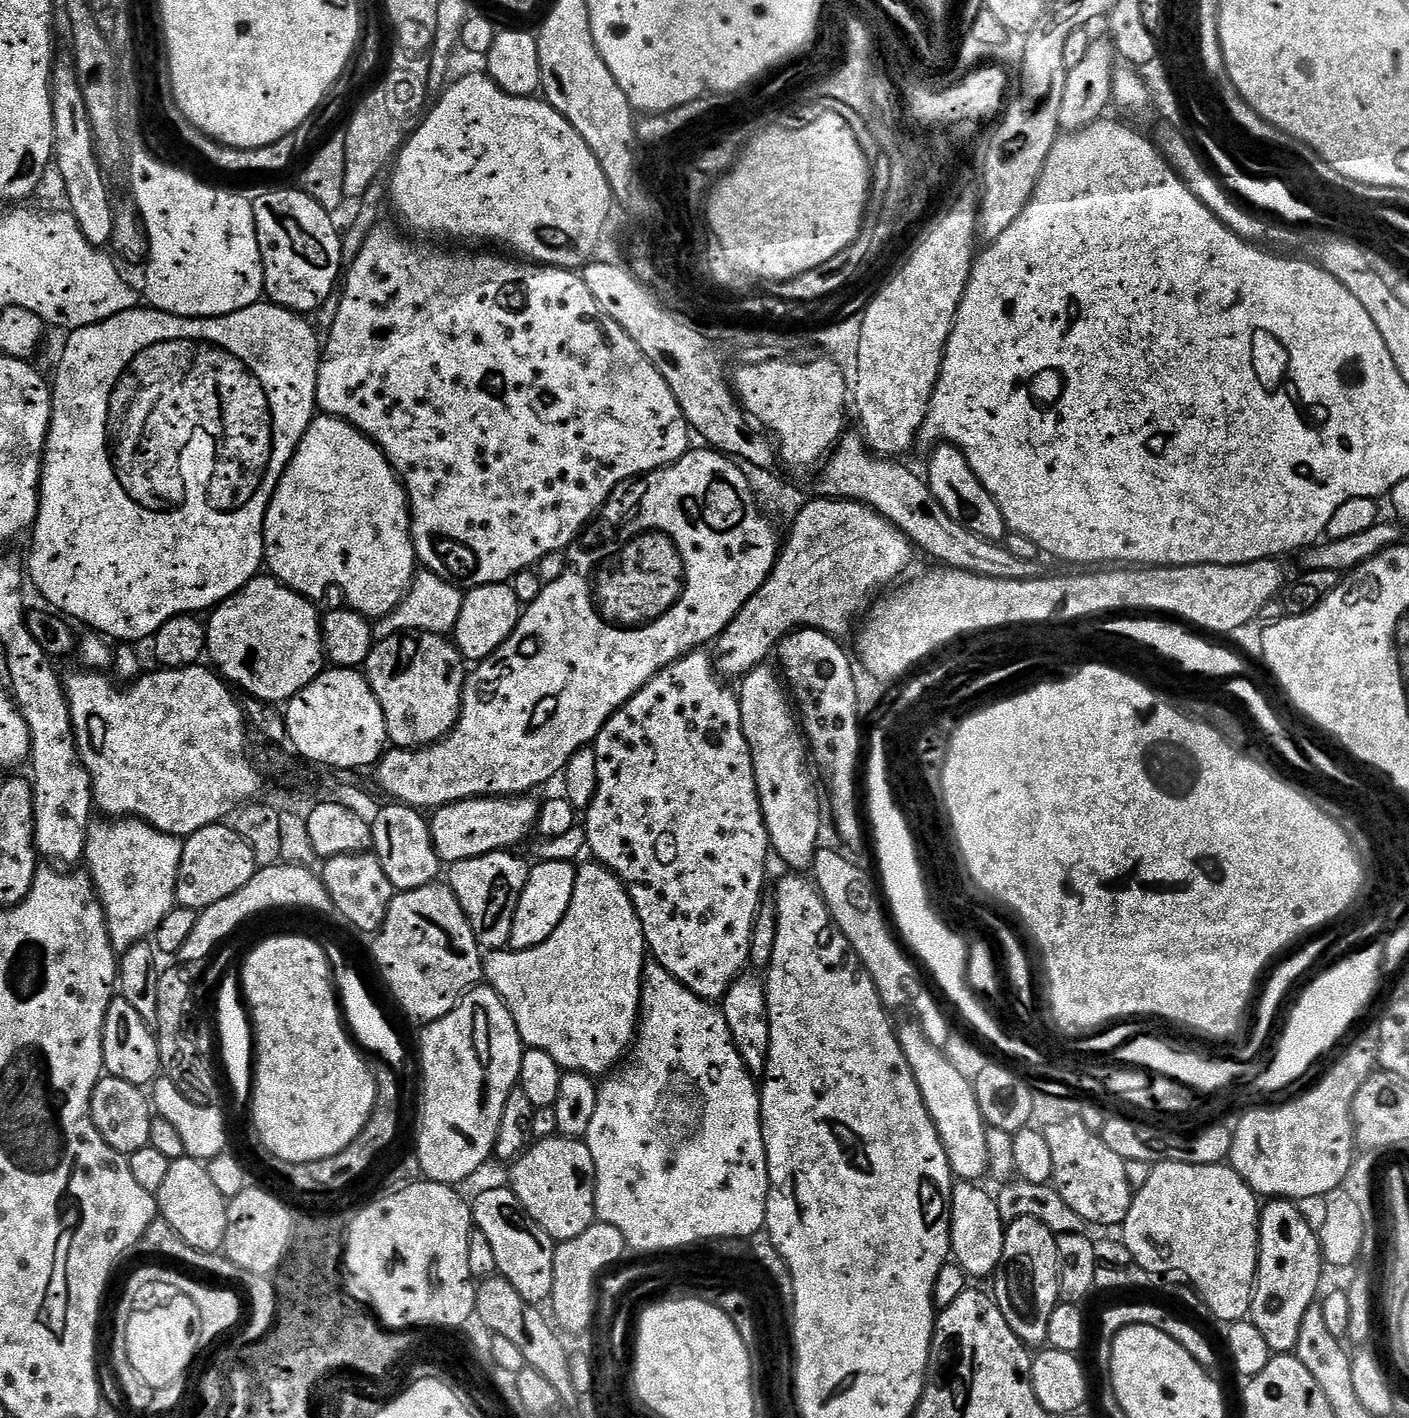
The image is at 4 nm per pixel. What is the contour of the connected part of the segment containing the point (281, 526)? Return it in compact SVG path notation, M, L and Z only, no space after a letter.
M323 414L317 415L310 422L310 426L306 430L306 434L300 440L300 444L296 447L296 452L292 455L292 461L286 466L286 470L282 474L282 478L276 484L276 492L272 496L272 501L270 506L266 510L266 518L264 519L264 564L266 565L267 571L271 575L275 576L285 588L292 588L293 591L297 592L300 596L306 596L309 600L313 602L320 602L320 599L327 594L328 588L337 588L338 591L344 595L343 603L347 605L351 611L359 612L361 616L365 618L381 618L383 616L388 616L400 603L403 602L404 596L407 595L408 590L412 587L412 581L418 572L418 561L416 558L416 547L412 544L412 525L410 523L410 509L408 506L408 494L404 491L403 483L399 476L397 476L396 471L392 469L392 464L389 460L384 457L384 452L381 448L376 445L376 443L371 440L369 436L365 436L363 432L358 431L357 428L352 424L348 424L345 420L339 420L337 416L325 416Z

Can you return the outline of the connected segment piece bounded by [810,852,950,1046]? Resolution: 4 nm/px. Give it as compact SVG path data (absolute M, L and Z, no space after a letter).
M824 852L817 853L810 870L833 923L847 938L852 951L864 965L864 970L872 975L872 980L880 992L880 999L892 1010L912 1003L912 1008L920 1019L920 1028L924 1031L921 1032L923 1039L937 1046L944 1046L950 1035L948 1020L944 1017L943 1010L936 1005L935 998L930 993L923 992L924 984L916 977L915 966L904 956L897 939L894 936L894 939L892 938L887 917L884 918L876 900L871 878L848 859L841 858L838 854L828 856Z

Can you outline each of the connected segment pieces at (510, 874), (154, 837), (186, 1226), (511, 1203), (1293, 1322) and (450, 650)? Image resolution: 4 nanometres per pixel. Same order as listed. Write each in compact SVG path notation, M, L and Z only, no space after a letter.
M501 850L482 854L478 858L463 860L451 865L452 893L458 898L462 910L476 936L476 942L484 950L504 950L512 938L512 923L516 903L528 881L529 861L519 860L511 851Z
M120 818L115 822L104 822L108 824L99 824L99 822L91 825L88 833L88 841L84 847L83 863L88 864L86 867L87 875L92 881L92 887L96 889L96 894L100 902L100 906L104 911L104 921L108 925L108 936L112 940L113 945L116 946L131 946L140 941L147 941L149 937L155 933L161 922L168 914L177 907L176 902L176 875L178 874L178 866L182 858L183 843L177 837L168 836L165 832L160 832L157 828L151 828L150 825L144 823L142 820L135 818Z
M191 1158L173 1159L158 1193L158 1212L180 1240L202 1253L219 1253L226 1238L228 1200L210 1180L207 1167Z
M508 1186L486 1189L477 1198L476 1204L474 1200L471 1210L475 1227L486 1236L493 1251L495 1271L508 1280L510 1286L514 1286L516 1293L527 1304L543 1305L543 1300L545 1303L552 1295L558 1263L558 1248L550 1234L546 1234L546 1230L530 1219L520 1205L520 1199Z
M1272 1198L1260 1213L1260 1254L1256 1261L1250 1320L1276 1354L1291 1353L1299 1345L1302 1318L1306 1318L1308 1307L1317 1299L1316 1291L1320 1288L1320 1238L1317 1229L1312 1229L1296 1208L1299 1207L1291 1200Z
M422 632L419 634L401 634L386 638L379 641L373 647L371 654L366 661L366 675L368 677L368 685L374 690L374 694L378 698L378 702L384 711L384 717L388 723L388 739L397 749L415 750L417 748L427 748L430 744L438 744L453 728L456 727L456 721L460 718L460 702L466 692L466 684L464 688L464 660L461 649L457 647L451 639L445 638L443 635L436 635L430 632Z

